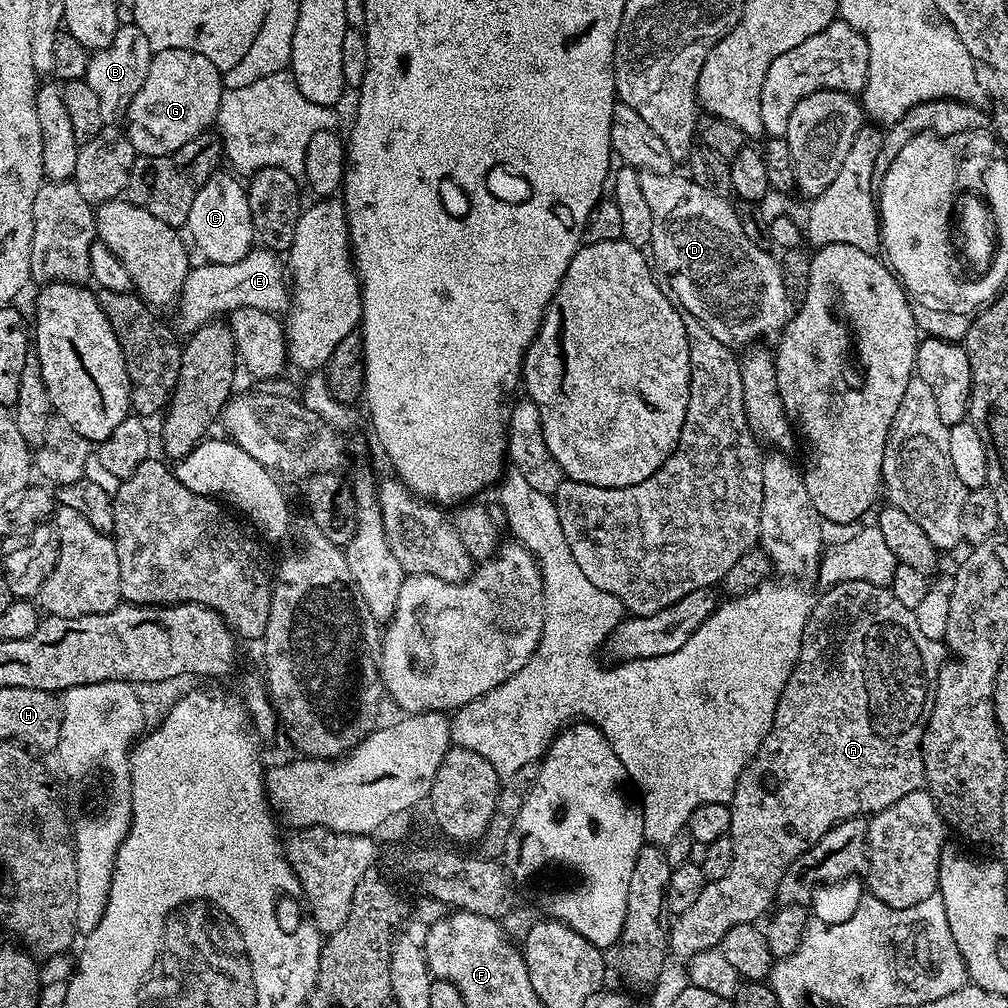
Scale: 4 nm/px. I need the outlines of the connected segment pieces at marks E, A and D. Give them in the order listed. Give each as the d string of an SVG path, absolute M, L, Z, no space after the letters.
M256 246L233 265L200 262L197 268L196 265L189 267L188 277L184 279L184 291L178 301L180 317L174 328L180 334L197 332L209 320L231 313L233 308L257 308L263 312L284 314L289 307L290 280L281 257L268 248Z
M851 580L825 587L823 591L820 600L818 596L812 605L811 614L808 615L800 643L800 653L796 659L796 665L792 667L790 678L778 698L772 729L766 734L762 746L756 751L756 757L749 761L737 780L736 792L730 803L732 813L730 814L730 830L728 831L728 835L732 837L734 842L734 866L730 866L730 874L726 874L726 878L707 881L702 894L698 894L698 898L693 904L671 921L668 947L673 957L681 956L681 961L687 962L691 960L692 956L719 946L726 930L730 930L734 926L756 924L759 921L759 916L763 917L773 907L778 882L782 882L782 874L786 874L789 866L807 848L817 844L835 824L841 824L843 820L854 820L857 817L864 818L869 814L886 810L886 806L898 802L898 798L911 792L921 791L925 787L924 763L920 747L934 706L936 679L940 673L941 664L945 663L946 660L945 645L939 640L926 638L926 634L922 634L922 630L918 630L918 618L915 611L902 606L902 602L898 602L898 598L894 598L891 587L883 584L871 584L865 580Z
M640 172L642 194L646 197L654 220L650 256L655 267L660 267L668 275L667 287L675 303L683 311L694 314L694 318L698 318L698 322L702 322L702 326L706 326L706 330L718 338L718 342L733 350L747 349L763 341L760 340L763 336L779 337L790 319L788 292L784 289L786 274L780 268L779 259L775 255L772 257L769 249L759 248L750 242L743 233L733 205L723 195L702 190L702 186L698 186L698 182L687 175L676 175Z

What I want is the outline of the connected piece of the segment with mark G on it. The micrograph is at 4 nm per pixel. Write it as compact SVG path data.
M181 48L155 53L146 82L128 107L126 131L134 150L141 156L165 156L186 146L215 125L225 91L222 73L210 58Z

